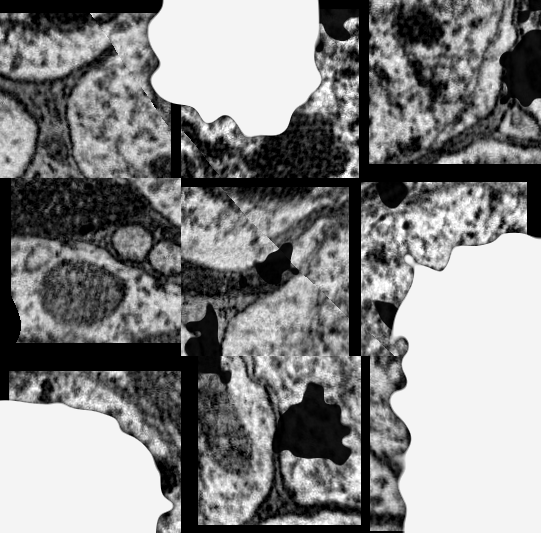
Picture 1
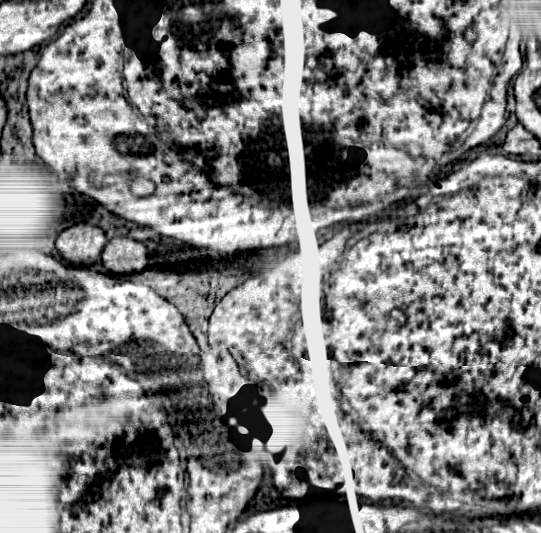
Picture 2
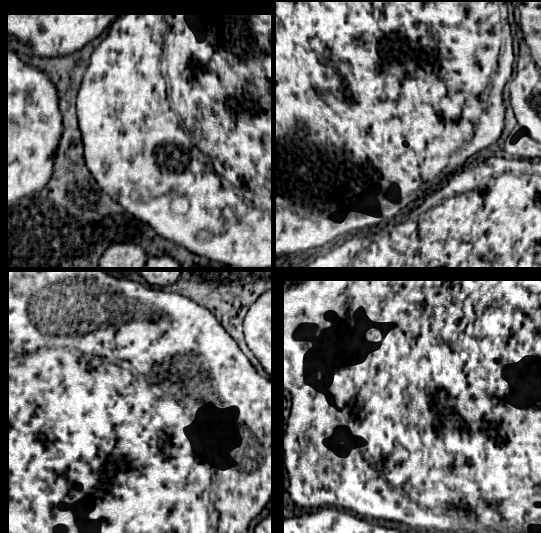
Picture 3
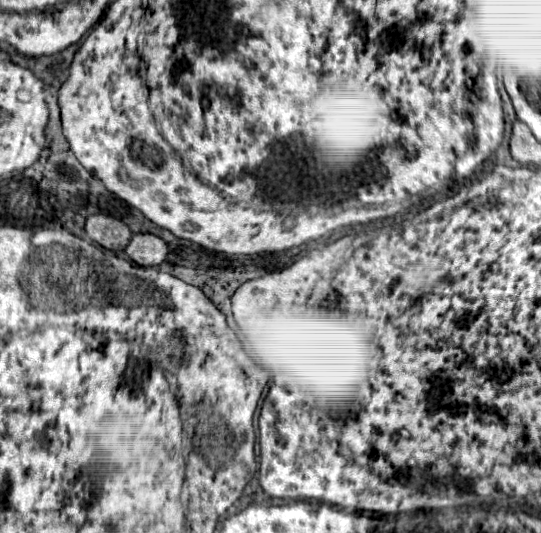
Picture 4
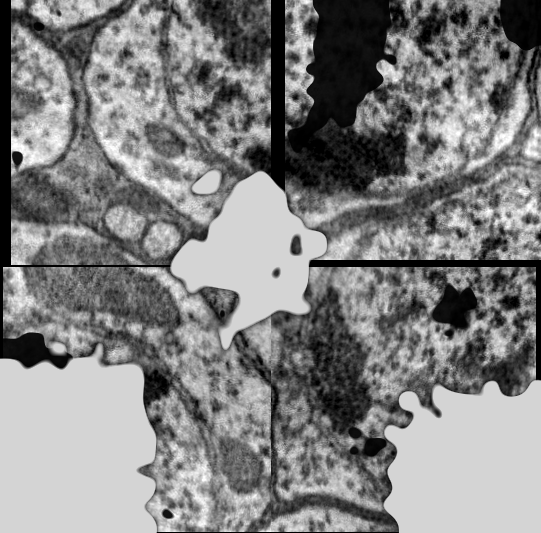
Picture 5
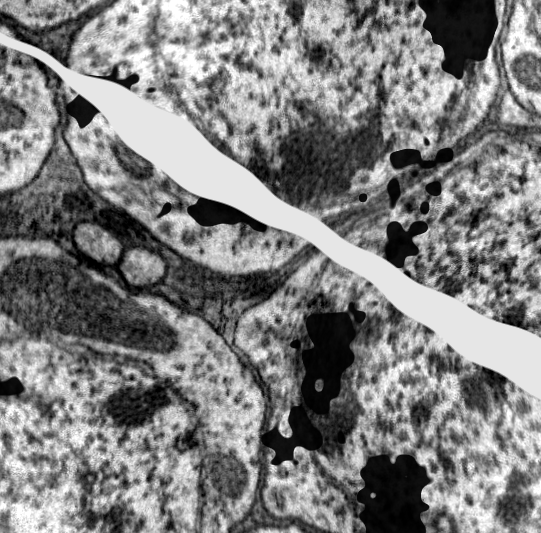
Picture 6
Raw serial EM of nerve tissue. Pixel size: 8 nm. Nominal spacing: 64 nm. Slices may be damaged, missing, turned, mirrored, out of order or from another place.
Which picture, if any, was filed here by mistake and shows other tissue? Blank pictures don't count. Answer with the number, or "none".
none

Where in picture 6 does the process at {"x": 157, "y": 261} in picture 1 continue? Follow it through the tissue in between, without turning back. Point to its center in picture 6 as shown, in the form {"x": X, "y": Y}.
{"x": 141, "y": 268}

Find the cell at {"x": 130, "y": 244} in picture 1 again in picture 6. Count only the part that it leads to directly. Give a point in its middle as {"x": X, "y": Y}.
{"x": 98, "y": 244}

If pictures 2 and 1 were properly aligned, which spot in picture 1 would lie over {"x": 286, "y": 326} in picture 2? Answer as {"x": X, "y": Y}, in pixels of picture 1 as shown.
{"x": 294, "y": 347}

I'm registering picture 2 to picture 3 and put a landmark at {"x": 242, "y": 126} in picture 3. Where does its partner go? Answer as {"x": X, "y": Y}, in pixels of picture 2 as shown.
{"x": 209, "y": 116}

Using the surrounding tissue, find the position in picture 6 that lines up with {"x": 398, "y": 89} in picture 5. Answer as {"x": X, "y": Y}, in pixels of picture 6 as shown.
{"x": 374, "y": 77}

